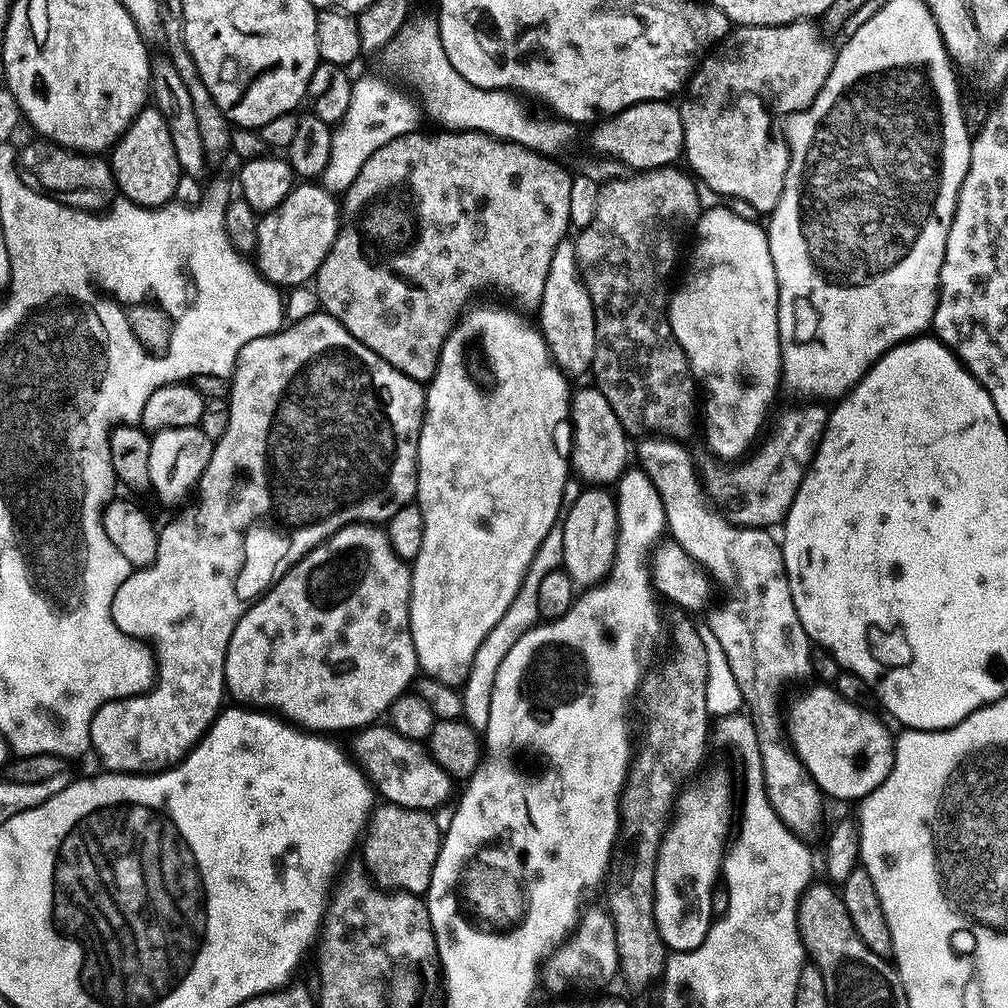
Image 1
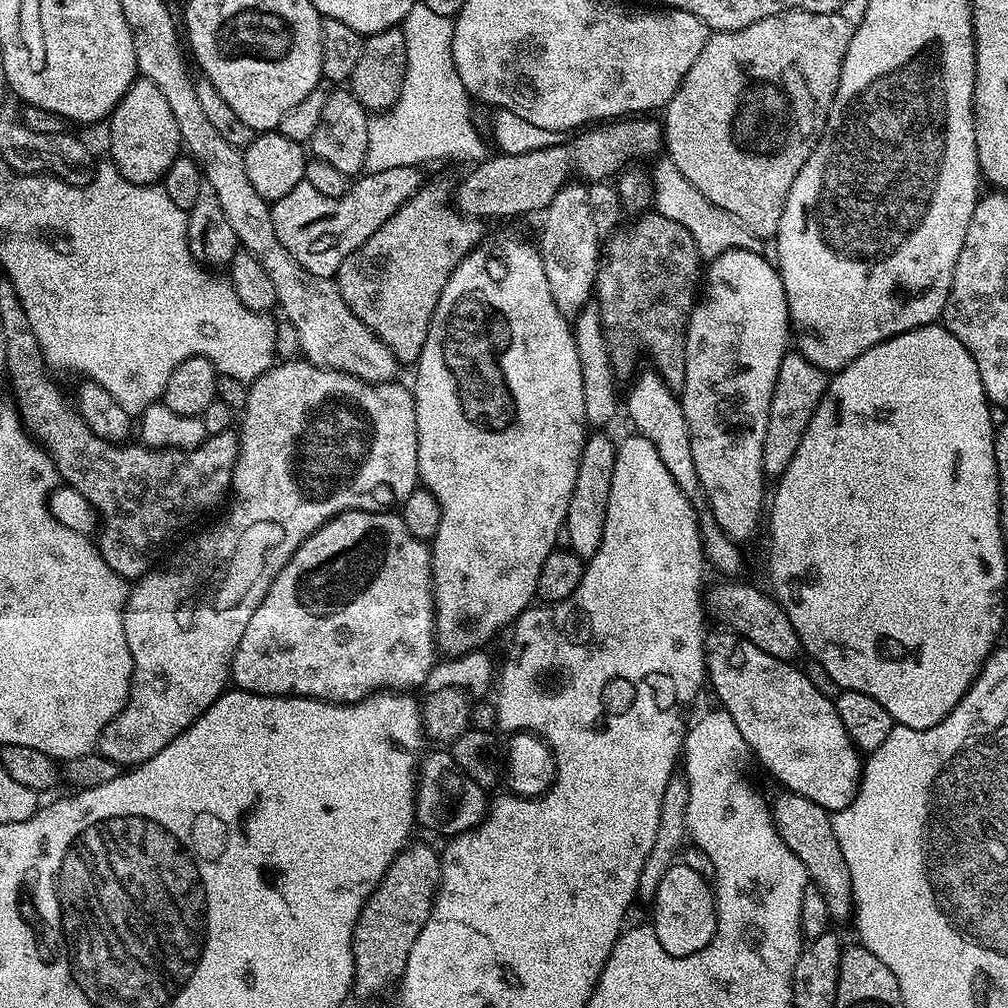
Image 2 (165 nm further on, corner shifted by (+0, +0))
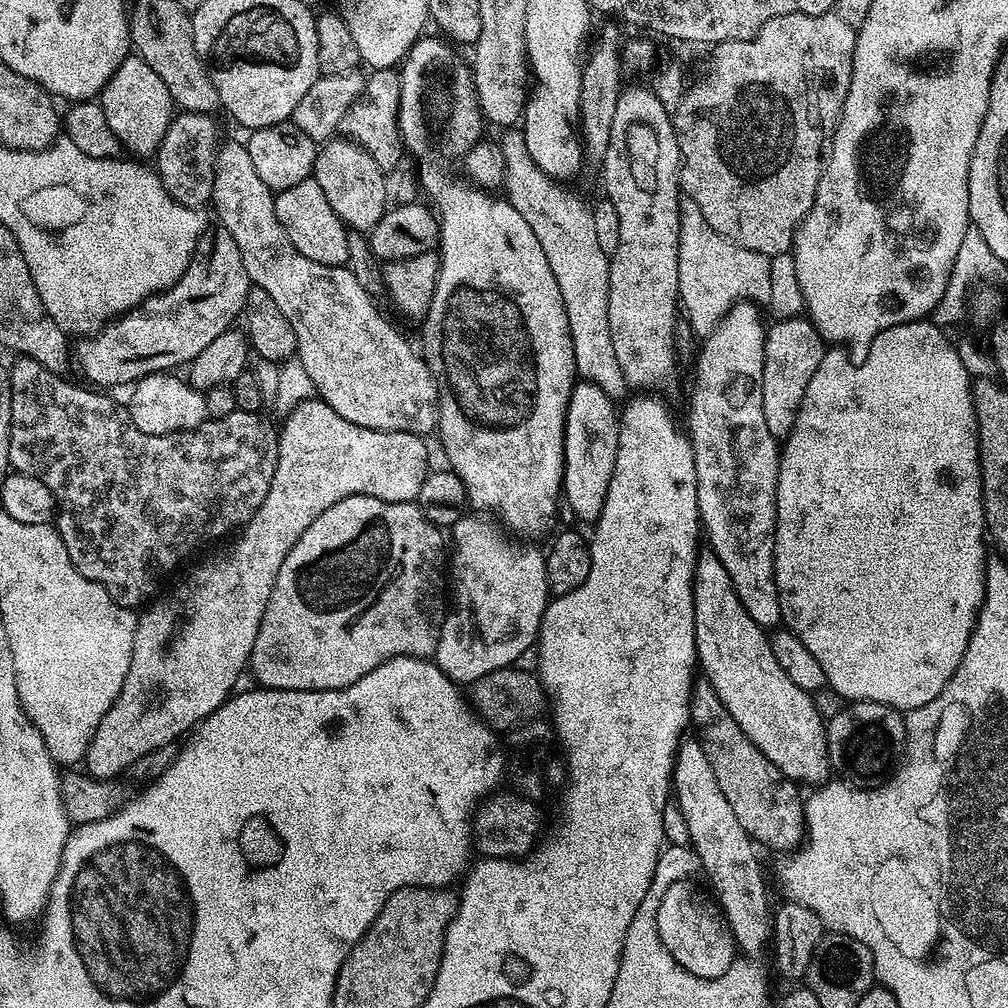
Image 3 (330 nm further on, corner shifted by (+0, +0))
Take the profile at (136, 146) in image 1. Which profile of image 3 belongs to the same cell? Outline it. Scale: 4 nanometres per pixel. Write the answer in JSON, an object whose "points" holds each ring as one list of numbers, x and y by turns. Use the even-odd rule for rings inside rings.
{"points":[[130,54,124,59,122,66,114,70,110,82,106,82,100,92,98,103,125,153,133,152,136,158,155,157,162,138,166,138,166,130,174,115,174,105,170,90,166,90,162,78,158,78,158,74,146,66,141,56]]}

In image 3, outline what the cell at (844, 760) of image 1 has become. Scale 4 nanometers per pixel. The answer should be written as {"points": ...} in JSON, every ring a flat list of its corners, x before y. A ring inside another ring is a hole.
{"points":[[704,550,697,555,696,569,694,570,694,578,692,579,692,589,694,590,694,638,696,639,696,658,703,679,708,680,710,686,714,686,714,690,718,694,722,706,726,706,726,710,730,710,730,718,734,718,734,722,738,722,738,726,742,726,742,734,746,738,750,738,750,742,754,742,754,746,758,746,758,750,762,750,762,754,766,754,766,758,770,758,770,762,774,762,774,766,778,766,778,770,782,770,782,774,786,778,795,780,797,785,800,786,805,786,804,784,812,784,808,786,819,786,825,783,830,776,830,765,828,762,828,730,825,717,820,717,820,712,816,709,815,702,812,701,815,700,813,693,807,692,806,690,798,690,798,686,794,686,794,682,790,682,786,670,782,670,782,666,778,666,778,658,774,658,774,654,772,653,771,639,766,635,765,629,759,628,754,622,754,618,750,618,750,614,746,614,746,606,742,606,742,602,738,598,738,594,730,582,730,574,726,574,726,566,722,566,718,554,714,554,710,550]]}

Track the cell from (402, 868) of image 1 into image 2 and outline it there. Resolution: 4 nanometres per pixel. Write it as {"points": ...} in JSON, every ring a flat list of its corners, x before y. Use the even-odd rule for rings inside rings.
{"points":[[409,843,394,858,390,867,384,869,382,882,372,891,372,895,368,897,368,901,364,903,364,908,360,911,360,917,352,935,352,959,356,968,355,995,376,996,399,981,408,965,410,946,414,946,414,938,422,934,422,926,426,926,426,918,430,918,432,904,436,901,436,890,440,886,441,853,437,849,435,852,428,844,416,843]]}

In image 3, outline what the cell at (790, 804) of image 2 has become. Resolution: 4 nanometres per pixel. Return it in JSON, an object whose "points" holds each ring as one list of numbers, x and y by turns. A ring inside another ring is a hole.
{"points":[[700,678,693,683,690,710,691,723,700,727,698,739,714,770,714,778,718,778,718,787,726,794,726,802,730,802,742,830,746,830,757,845,777,848,780,854,793,851,806,836,805,797,796,781,786,778,782,770,778,770,778,766,774,766,774,762,742,734,742,726,730,718,730,710,722,706,708,680]]}

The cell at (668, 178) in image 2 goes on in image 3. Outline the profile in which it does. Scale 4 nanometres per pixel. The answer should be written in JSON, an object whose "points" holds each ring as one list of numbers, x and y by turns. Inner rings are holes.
{"points":[[688,197,680,202,678,278,680,304,697,337,712,333,735,303,766,304,770,296,770,259,758,251,738,247,718,234]]}

